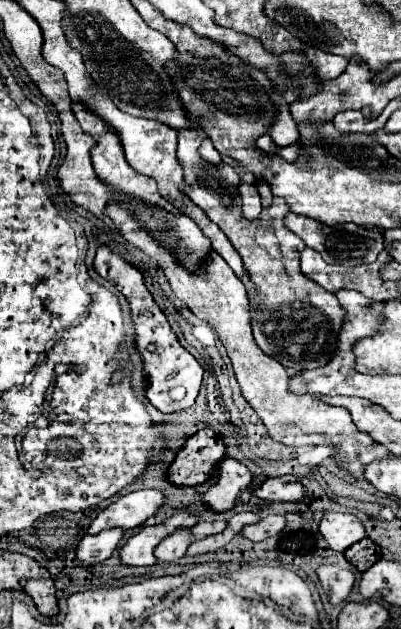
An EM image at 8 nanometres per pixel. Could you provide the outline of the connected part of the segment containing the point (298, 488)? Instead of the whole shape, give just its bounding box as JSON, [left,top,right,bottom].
[253,476,307,502]

